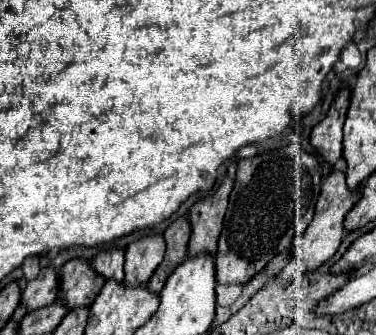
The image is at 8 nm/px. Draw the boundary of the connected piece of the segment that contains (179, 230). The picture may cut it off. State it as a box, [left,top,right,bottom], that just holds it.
[149,218,191,294]

